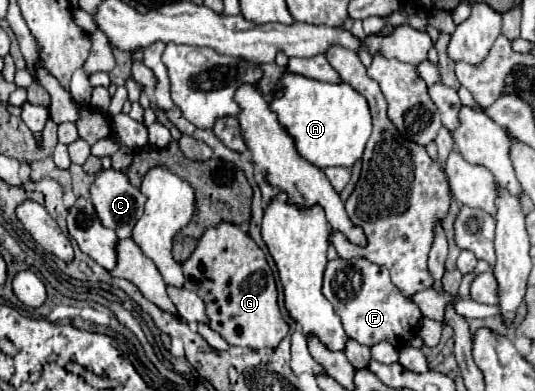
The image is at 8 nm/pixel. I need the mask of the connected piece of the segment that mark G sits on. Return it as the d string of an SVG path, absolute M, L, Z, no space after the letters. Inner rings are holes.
M233 223L209 227L197 243L193 255L183 263L185 289L195 291L207 307L209 327L229 345L249 349L275 349L289 333L277 305L277 287L265 253L255 241Z

